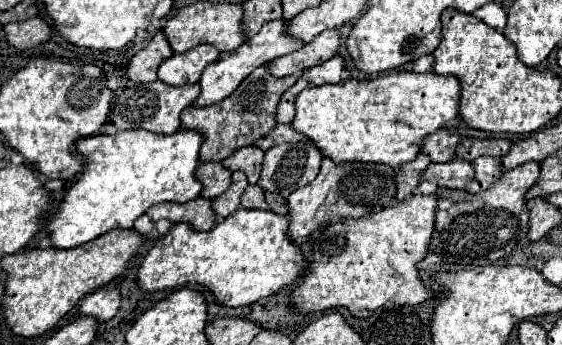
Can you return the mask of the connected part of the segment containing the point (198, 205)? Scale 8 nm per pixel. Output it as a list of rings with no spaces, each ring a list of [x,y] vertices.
[[[192,199],[192,203],[160,203],[148,211],[152,221],[170,219],[174,223],[190,223],[198,231],[208,231],[216,225],[216,213],[212,209],[212,199]]]

